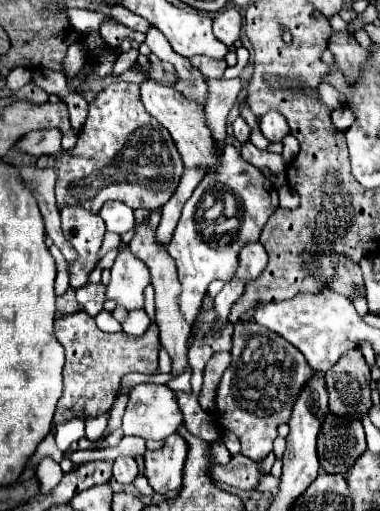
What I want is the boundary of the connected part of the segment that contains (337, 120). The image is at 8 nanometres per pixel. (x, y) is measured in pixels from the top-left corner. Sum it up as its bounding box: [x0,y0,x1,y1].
[331,107,353,133]

